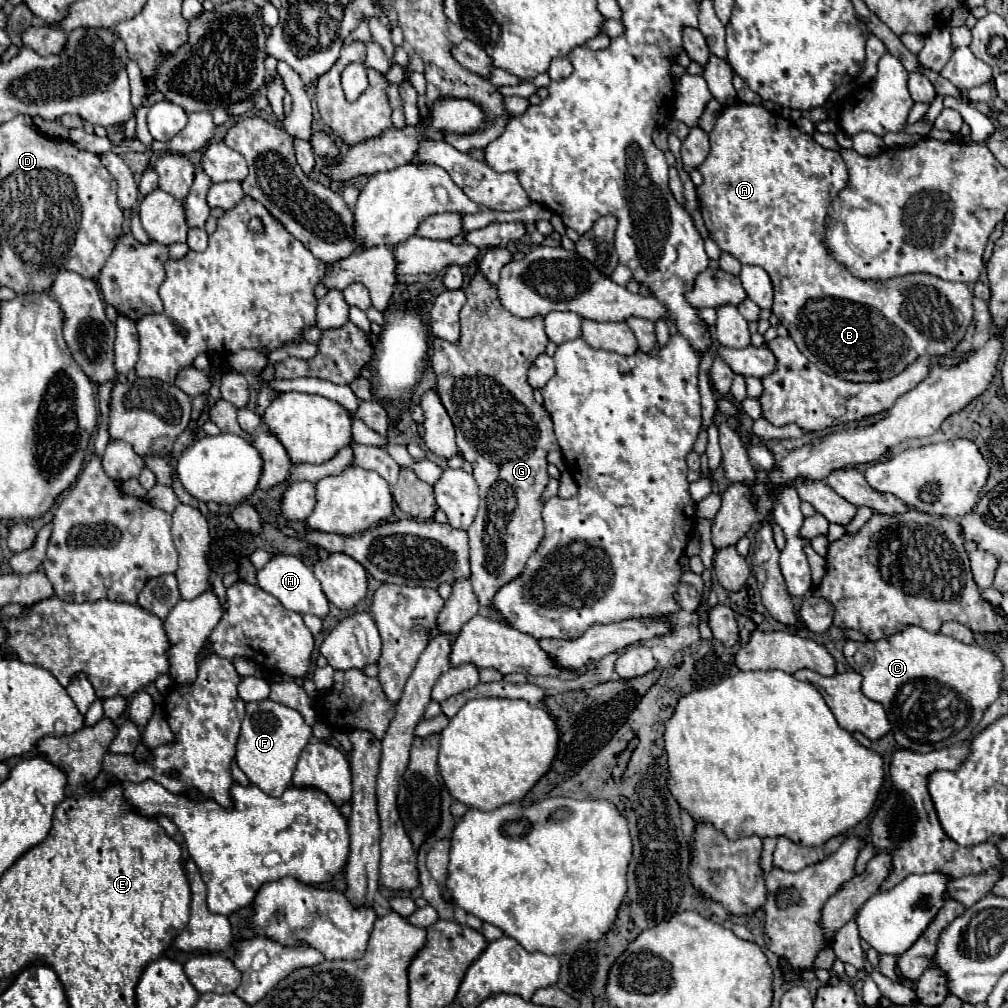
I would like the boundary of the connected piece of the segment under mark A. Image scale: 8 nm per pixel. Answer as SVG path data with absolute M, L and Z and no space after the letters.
M736 103L726 107L718 119L716 125L710 133L710 153L704 159L704 163L698 167L698 171L704 177L704 183L696 189L698 191L698 199L700 199L700 209L702 209L702 219L706 223L706 229L710 231L710 237L718 243L718 247L730 255L734 255L742 265L758 265L762 267L768 275L770 281L774 285L774 305L772 305L772 313L778 317L778 321L788 329L790 337L794 339L794 343L798 345L800 353L812 361L814 365L818 365L824 373L828 375L836 375L840 377L840 373L844 373L844 369L840 369L840 361L828 361L828 297L836 297L836 301L852 301L852 305L876 305L876 309L884 309L884 319L874 327L874 377L876 381L880 379L890 379L892 377L892 369L900 369L904 371L906 365L910 365L914 359L918 359L920 355L944 355L950 353L966 335L966 329L972 323L972 293L968 289L966 283L952 283L952 281L944 281L940 277L934 275L926 275L926 273L914 273L914 275L904 275L904 277L894 277L894 279L884 279L884 281L864 281L854 277L842 263L838 263L832 255L832 251L826 247L824 243L824 233L826 233L826 213L828 213L828 205L838 197L838 193L846 187L848 183L848 171L844 165L844 159L838 151L828 151L824 147L820 147L810 135L802 133L800 129L796 129L794 125L790 125L790 121L786 121L784 117L772 115L768 113L762 105L748 105L748 103Z

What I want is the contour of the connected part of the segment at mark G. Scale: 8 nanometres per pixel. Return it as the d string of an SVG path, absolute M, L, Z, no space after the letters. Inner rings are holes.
M476 271L466 289L466 303L460 311L460 327L462 333L458 343L434 341L432 367L436 371L440 399L456 427L458 449L462 457L472 463L474 479L480 487L480 509L468 529L470 571L472 587L480 605L490 607L494 593L522 573L528 557L538 549L544 537L542 493L550 479L546 473L546 455L558 449L558 441L548 411L534 401L532 387L528 385L528 369L532 361L544 353L548 337L544 333L544 317L512 317L512 313L500 305L496 285L492 285L482 271Z

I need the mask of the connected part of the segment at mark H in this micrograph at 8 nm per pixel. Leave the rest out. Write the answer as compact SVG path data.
M272 555L270 561L256 571L256 579L258 585L268 591L270 595L274 595L286 609L296 611L296 613L312 613L318 617L324 617L328 613L328 599L318 583L318 579L314 577L312 569L308 565L304 565L298 557L292 555Z

